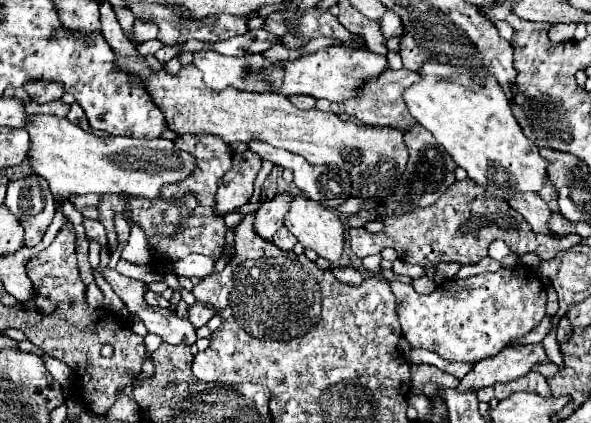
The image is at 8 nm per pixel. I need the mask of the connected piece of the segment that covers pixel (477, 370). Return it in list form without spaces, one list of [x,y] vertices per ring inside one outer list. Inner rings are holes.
[[[542,343],[506,347],[496,357],[476,363],[472,371],[460,381],[460,391],[480,389],[494,383],[510,383],[512,379],[524,377],[538,363],[548,363]]]

